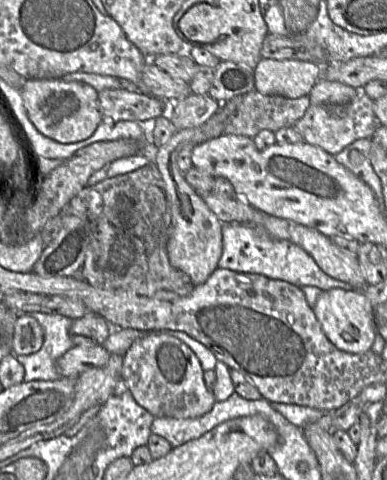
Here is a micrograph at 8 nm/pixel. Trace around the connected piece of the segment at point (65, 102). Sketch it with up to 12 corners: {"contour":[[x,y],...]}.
{"contour":[[26,79],[21,96],[44,136],[72,144],[102,121],[98,92]]}

